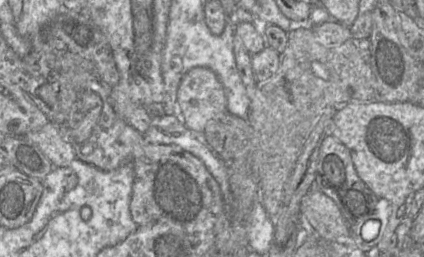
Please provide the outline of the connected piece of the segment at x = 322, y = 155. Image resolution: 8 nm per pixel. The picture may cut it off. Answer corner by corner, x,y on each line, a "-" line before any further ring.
327,134
320,145
313,189
321,191
335,202
350,228
352,237
359,236
363,240
361,228
367,220
379,221
379,232
386,230
389,218
387,201
377,197
364,184
355,170
349,150
331,134

